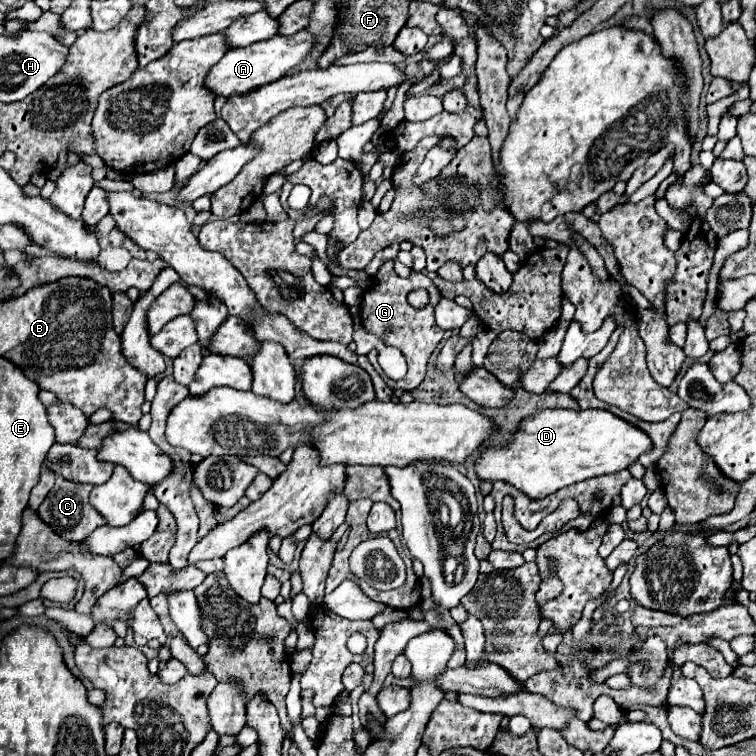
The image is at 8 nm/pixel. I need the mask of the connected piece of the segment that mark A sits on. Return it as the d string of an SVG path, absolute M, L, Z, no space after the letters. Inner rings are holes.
M299 30L293 36L273 36L269 40L261 40L257 44L245 46L245 48L231 48L209 72L207 76L207 86L217 94L217 96L235 96L235 94L245 94L251 92L263 84L275 82L283 78L289 70L297 68L309 54L315 44L315 36L309 30Z

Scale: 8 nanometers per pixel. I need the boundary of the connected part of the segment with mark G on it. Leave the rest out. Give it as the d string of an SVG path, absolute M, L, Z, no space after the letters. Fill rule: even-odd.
M385 262L385 266L379 268L379 272L373 276L371 284L365 288L363 292L363 302L361 302L361 324L367 332L379 336L385 344L389 346L397 346L409 366L409 372L405 376L405 380L390 380L384 374L382 368L377 364L377 350L371 350L367 354L369 362L375 366L375 370L385 380L385 384L393 390L401 388L401 390L413 390L421 384L425 370L427 370L427 360L431 356L431 352L435 350L435 346L441 342L443 338L443 330L437 328L435 320L433 320L433 308L435 304L441 300L441 292L437 290L437 286L423 274L423 272L411 272L409 278L401 278L395 274L393 270L393 262ZM417 288L425 288L429 294L429 304L425 308L415 308L409 304L407 296L409 292L417 290Z

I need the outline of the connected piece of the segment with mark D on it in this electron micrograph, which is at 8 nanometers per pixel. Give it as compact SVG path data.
M555 408L541 410L523 420L513 442L503 448L489 448L477 458L475 470L481 480L511 482L537 500L569 484L625 470L649 448L653 448L651 438L641 428L609 410Z

